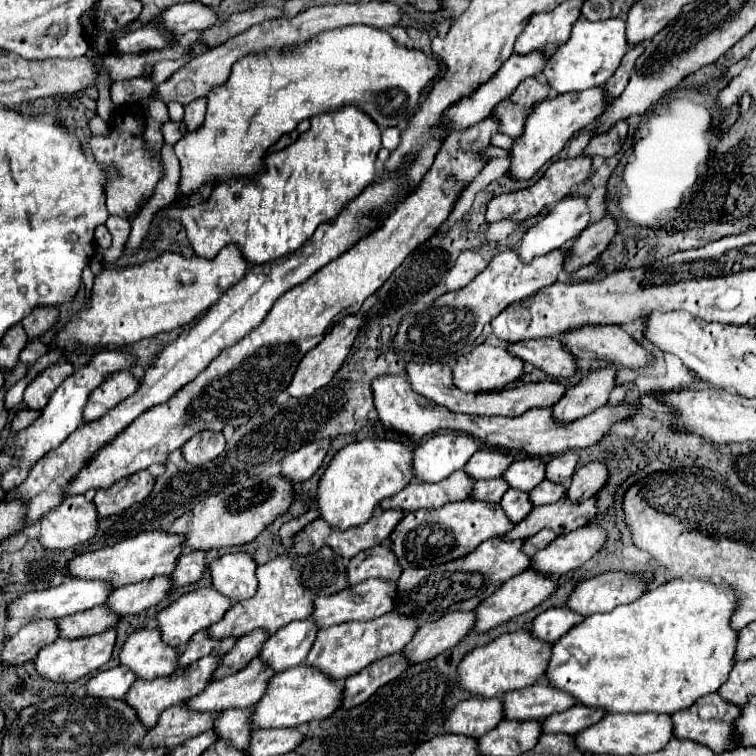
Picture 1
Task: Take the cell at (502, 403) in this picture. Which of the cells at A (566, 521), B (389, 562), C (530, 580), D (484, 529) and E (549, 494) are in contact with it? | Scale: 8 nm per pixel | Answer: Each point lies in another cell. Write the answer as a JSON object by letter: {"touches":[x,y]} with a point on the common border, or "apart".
{"A":"apart","B":"apart","C":"apart","D":"apart","E":"apart"}

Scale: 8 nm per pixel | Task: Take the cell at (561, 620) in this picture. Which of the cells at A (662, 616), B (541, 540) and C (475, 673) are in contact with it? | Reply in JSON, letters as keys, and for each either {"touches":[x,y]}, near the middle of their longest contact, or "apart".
{"A":{"touches":[569,629]},"B":"apart","C":{"touches":[539,639]}}

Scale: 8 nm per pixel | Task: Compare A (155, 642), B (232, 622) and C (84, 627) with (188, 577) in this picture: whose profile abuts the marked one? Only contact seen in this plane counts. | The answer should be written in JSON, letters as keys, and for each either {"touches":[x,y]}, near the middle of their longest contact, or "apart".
{"A":"apart","B":"apart","C":"apart"}

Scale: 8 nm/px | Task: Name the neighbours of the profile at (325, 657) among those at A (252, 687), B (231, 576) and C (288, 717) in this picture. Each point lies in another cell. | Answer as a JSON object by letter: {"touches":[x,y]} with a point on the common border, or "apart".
{"A":"apart","B":"apart","C":{"touches":[324,672]}}

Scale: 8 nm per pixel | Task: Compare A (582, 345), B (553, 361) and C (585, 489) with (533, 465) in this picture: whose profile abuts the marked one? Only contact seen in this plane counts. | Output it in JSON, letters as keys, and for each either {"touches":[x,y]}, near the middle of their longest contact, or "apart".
{"A":"apart","B":"apart","C":"apart"}

